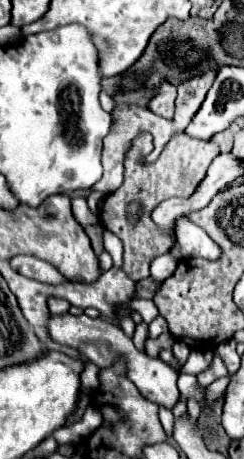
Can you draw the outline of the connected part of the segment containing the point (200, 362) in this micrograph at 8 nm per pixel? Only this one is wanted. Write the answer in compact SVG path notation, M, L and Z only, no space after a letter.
M191 349L189 357L184 366L180 369L180 372L197 375L210 365L212 359L213 351L211 350L203 351L199 349Z

